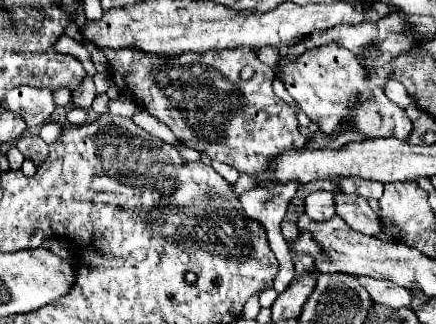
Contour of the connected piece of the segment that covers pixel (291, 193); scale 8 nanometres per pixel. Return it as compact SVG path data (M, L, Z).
M289 181L289 185L265 185L265 187L255 187L255 189L243 193L243 195L239 197L239 199L241 199L241 205L243 205L243 209L245 209L245 215L247 215L247 217L253 217L253 219L257 219L257 221L263 223L263 227L265 227L265 231L267 231L267 237L269 237L271 251L273 251L275 257L279 259L279 273L277 273L275 285L273 285L273 289L275 289L277 293L281 293L281 291L291 283L291 279L295 277L295 269L293 269L293 261L291 261L291 255L289 255L289 247L287 247L287 241L285 241L285 237L283 237L283 233L281 233L281 221L283 221L283 217L285 217L285 213L287 213L287 207L289 207L289 203L291 203L291 199L295 197L295 193L297 193L299 187L301 187L301 185L297 185L297 181Z

